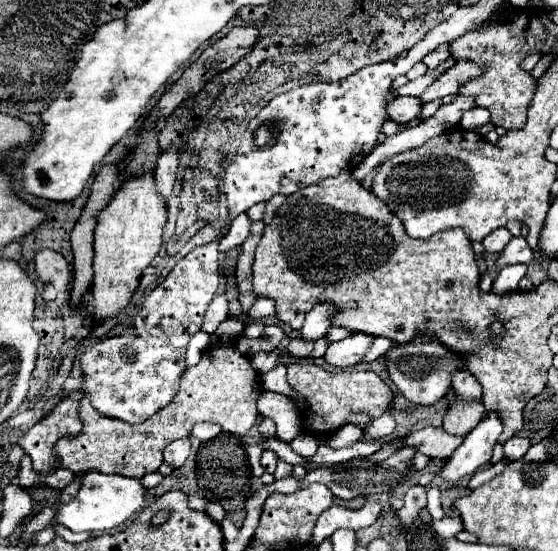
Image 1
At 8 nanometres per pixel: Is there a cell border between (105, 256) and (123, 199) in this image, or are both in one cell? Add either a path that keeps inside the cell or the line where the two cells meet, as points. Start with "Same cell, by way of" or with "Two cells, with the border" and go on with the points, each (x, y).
Same cell, by way of (115, 228)

